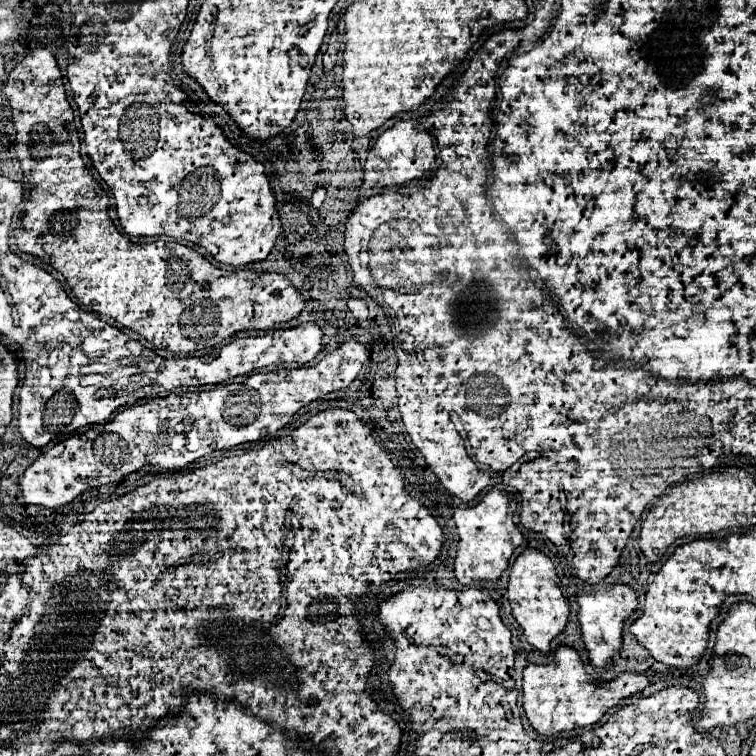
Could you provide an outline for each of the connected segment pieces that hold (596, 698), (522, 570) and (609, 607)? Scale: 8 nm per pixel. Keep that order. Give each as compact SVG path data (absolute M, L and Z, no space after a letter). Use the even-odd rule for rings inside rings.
M559 646L549 666L529 664L523 670L523 708L529 726L541 736L553 736L573 728L597 724L609 708L621 704L621 700L641 694L649 686L641 674L619 674L613 682L595 682L587 672L581 656L569 648Z
M527 548L523 554L519 554L513 568L511 568L507 598L511 602L511 610L513 610L515 620L521 624L521 628L525 632L527 642L535 650L549 654L551 640L559 632L563 632L563 628L567 626L567 618L569 618L569 604L563 596L561 582L557 578L553 562L545 554L533 550L533 548Z
M613 584L613 586L605 586L595 594L581 594L577 602L579 602L581 634L585 648L589 652L589 660L595 668L607 670L607 666L613 664L613 660L619 656L623 624L637 610L637 596L627 584Z

